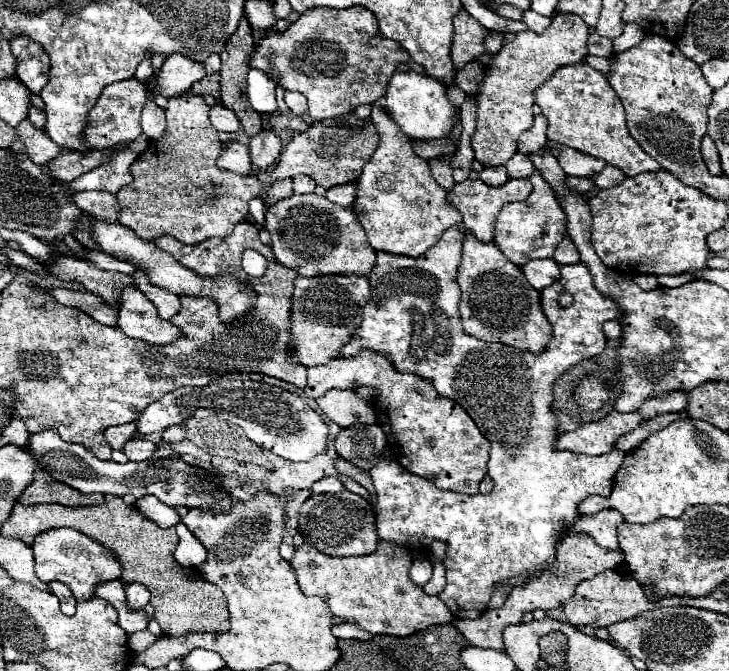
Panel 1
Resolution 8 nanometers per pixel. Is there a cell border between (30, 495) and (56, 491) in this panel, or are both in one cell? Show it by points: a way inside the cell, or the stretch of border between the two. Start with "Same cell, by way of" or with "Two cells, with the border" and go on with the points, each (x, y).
Same cell, by way of (42, 491)

